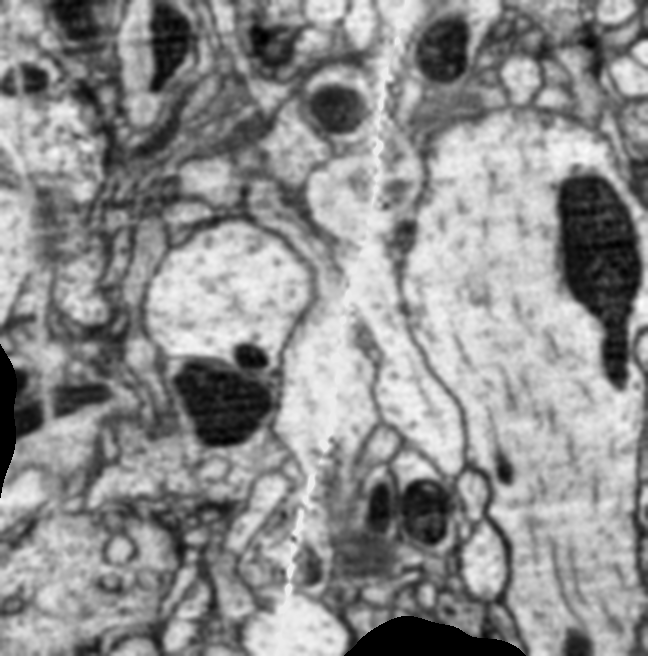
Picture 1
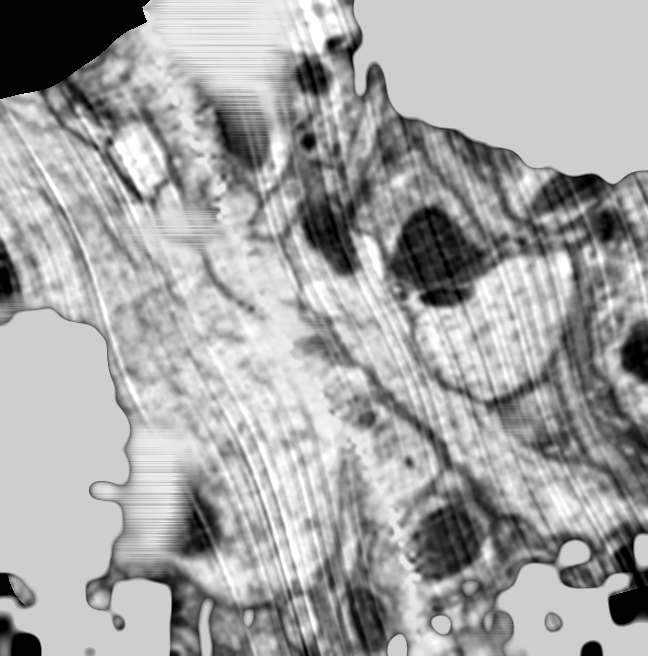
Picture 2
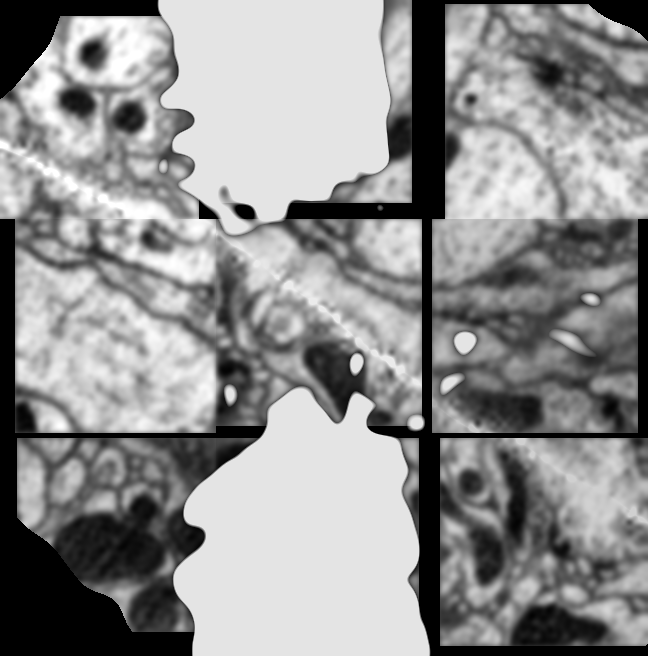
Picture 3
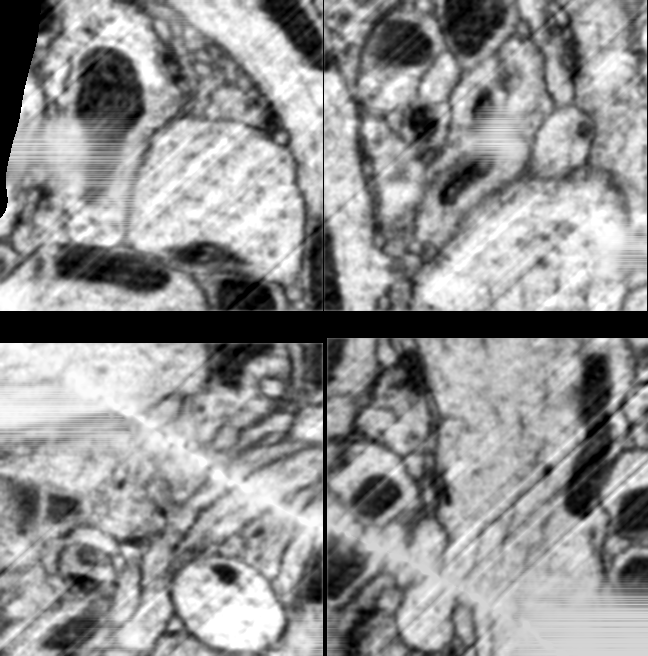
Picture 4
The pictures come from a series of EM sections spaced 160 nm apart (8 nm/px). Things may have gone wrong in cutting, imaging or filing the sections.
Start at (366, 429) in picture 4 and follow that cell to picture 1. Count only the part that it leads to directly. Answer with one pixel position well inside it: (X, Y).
(411, 400)

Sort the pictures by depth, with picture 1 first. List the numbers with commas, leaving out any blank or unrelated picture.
1, 2, 4, 3

